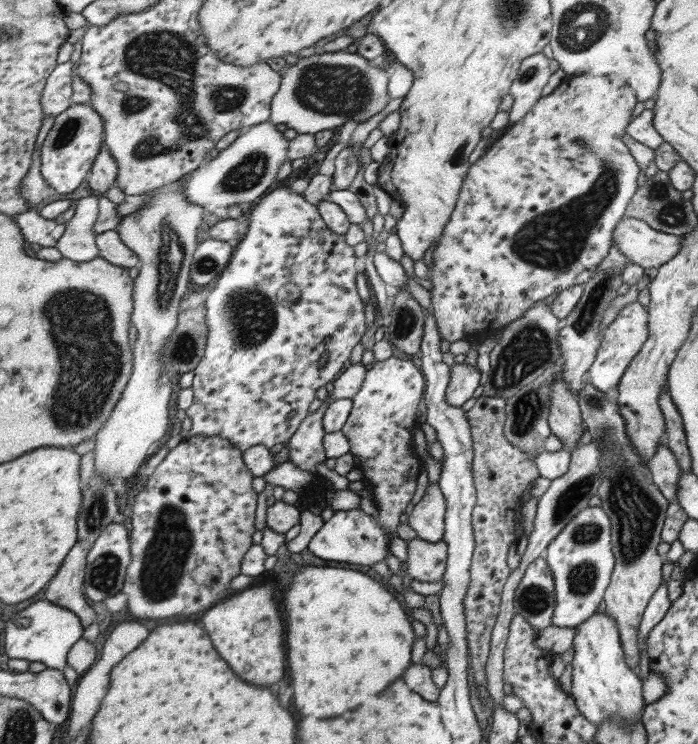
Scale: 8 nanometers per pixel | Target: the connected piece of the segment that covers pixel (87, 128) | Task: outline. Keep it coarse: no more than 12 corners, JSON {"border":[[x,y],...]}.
{"border":[[86,104],[56,115],[40,148],[47,186],[70,194],[103,146]]}

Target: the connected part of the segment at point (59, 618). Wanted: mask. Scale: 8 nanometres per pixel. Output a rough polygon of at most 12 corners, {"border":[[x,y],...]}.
{"border":[[39,600],[5,624],[10,659],[63,670],[83,624]]}

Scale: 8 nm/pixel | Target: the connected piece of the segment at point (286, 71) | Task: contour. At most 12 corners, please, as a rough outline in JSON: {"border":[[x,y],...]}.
{"border":[[348,50],[278,72],[270,122],[298,134],[370,120],[389,68]]}

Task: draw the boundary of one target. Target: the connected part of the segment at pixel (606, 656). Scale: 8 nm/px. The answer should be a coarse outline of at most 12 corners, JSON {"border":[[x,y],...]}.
{"border":[[605,613],[576,627],[572,696],[597,728],[646,706]]}

